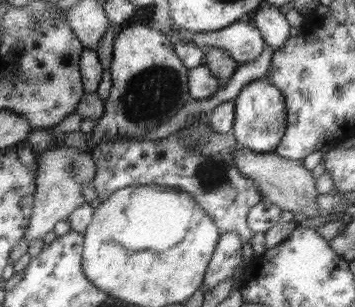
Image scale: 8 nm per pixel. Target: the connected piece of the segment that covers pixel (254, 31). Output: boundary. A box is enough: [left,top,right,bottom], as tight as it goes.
[171,21,265,66]

